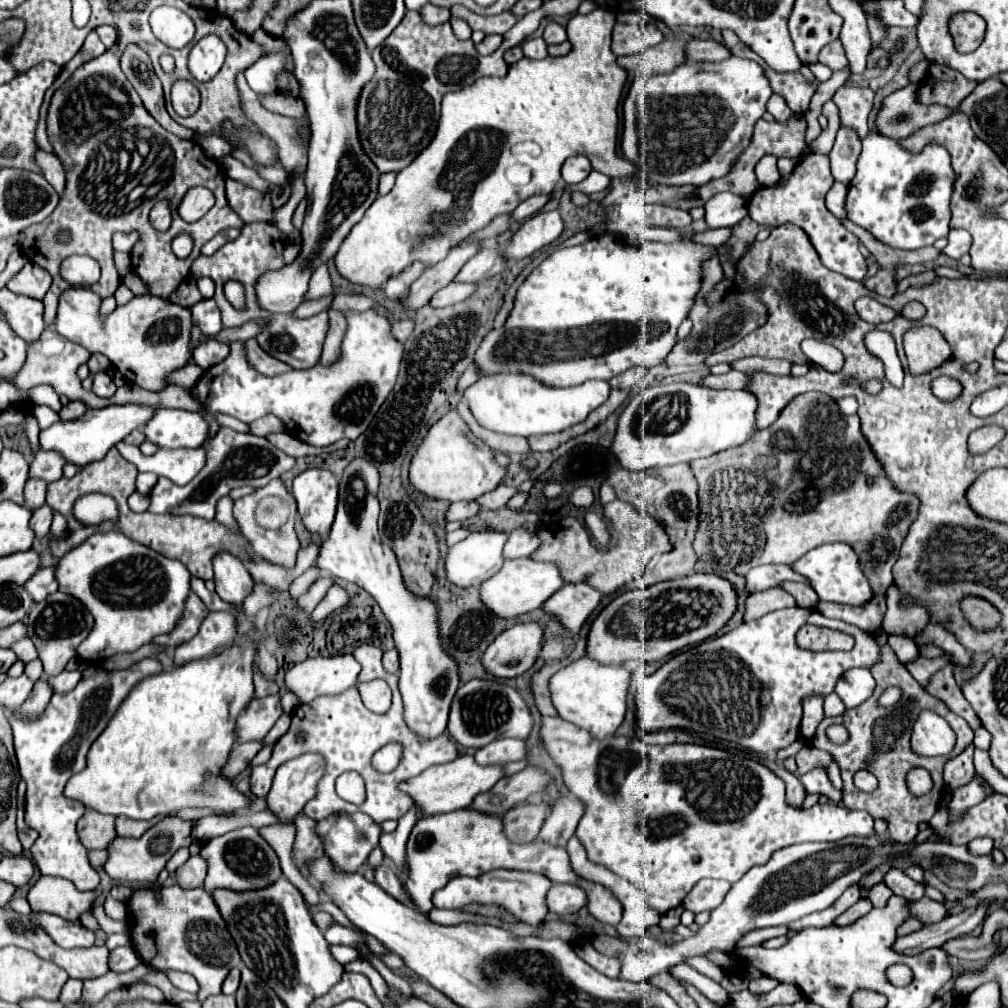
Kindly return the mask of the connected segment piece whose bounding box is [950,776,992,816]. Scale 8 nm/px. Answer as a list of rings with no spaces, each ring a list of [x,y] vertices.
[[[976,776],[970,784],[954,790],[954,796],[952,796],[952,802],[950,802],[950,808],[952,808],[952,814],[954,816],[960,816],[964,810],[968,810],[970,806],[982,802],[982,798],[992,792],[990,786],[980,778]]]

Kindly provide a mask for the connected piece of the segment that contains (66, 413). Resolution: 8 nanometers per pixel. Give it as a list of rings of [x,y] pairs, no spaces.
[[[68,402],[58,414],[60,414],[60,420],[76,420],[76,418],[82,416],[86,410],[88,410],[86,404],[80,404],[80,402]]]

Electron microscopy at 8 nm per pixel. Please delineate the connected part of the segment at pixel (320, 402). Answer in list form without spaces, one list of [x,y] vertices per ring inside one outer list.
[[[378,310],[350,312],[346,318],[348,318],[348,332],[342,340],[342,358],[328,368],[324,368],[322,364],[314,366],[312,378],[308,378],[308,390],[304,382],[272,382],[272,378],[266,378],[264,374],[254,372],[254,368],[244,357],[244,342],[238,340],[232,342],[230,356],[224,362],[206,370],[200,382],[194,386],[194,398],[200,404],[204,404],[204,418],[210,422],[210,436],[214,436],[220,428],[214,420],[214,414],[222,412],[228,416],[236,416],[242,422],[252,422],[264,414],[274,414],[284,422],[286,430],[292,436],[312,446],[330,446],[340,438],[356,440],[368,428],[370,420],[374,418],[374,414],[378,412],[378,408],[382,406],[382,402],[386,400],[386,396],[396,384],[396,376],[398,376],[400,360],[402,360],[402,344],[390,336],[390,322]]]

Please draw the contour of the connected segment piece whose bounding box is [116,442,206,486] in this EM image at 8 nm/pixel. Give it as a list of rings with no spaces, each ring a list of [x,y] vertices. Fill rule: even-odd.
[[[120,442],[118,452],[136,464],[140,472],[154,472],[158,476],[170,478],[174,484],[188,484],[204,466],[204,450],[158,450],[154,456],[144,456],[138,446]]]

